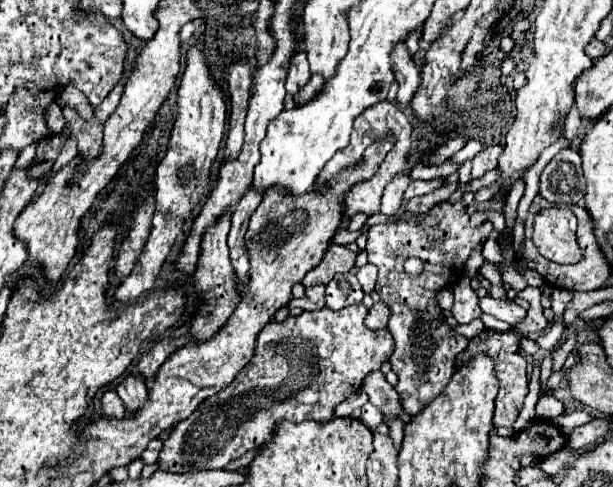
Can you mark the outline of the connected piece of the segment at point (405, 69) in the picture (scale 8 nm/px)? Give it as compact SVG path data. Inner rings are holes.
M397 45L397 51L393 55L393 67L397 73L397 83L399 83L399 91L397 91L397 101L401 105L409 105L411 99L415 97L419 85L421 85L421 73L417 71L415 63L409 57L409 51L405 45Z

